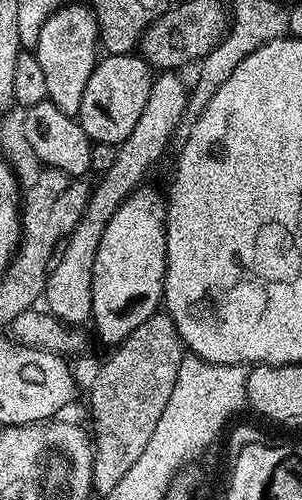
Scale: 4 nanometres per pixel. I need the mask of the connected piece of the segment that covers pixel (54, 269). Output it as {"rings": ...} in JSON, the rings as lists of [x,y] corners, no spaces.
{"rings":[[[163,71],[152,80],[149,99],[145,103],[145,111],[141,111],[141,119],[137,119],[137,127],[133,127],[133,131],[129,131],[127,138],[117,146],[113,167],[102,173],[99,183],[94,184],[80,221],[65,238],[61,252],[50,266],[42,300],[47,301],[46,312],[58,321],[64,321],[68,327],[83,327],[79,325],[91,321],[93,259],[97,259],[97,247],[101,243],[101,235],[105,235],[109,219],[113,219],[120,203],[144,184],[143,176],[162,159],[175,128],[182,123],[183,116],[188,116],[189,85],[179,76],[175,71]]]}

